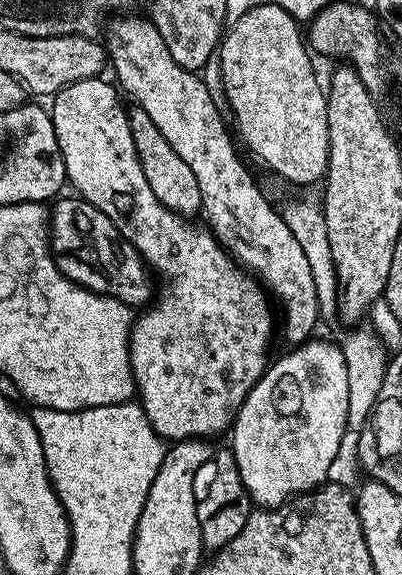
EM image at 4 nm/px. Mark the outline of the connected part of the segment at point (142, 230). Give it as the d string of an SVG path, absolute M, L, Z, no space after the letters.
M101 77L83 79L63 87L52 98L52 101L51 116L55 127L55 139L59 143L59 151L65 160L65 175L68 184L77 188L74 189L76 196L80 197L82 201L90 201L96 209L103 211L103 215L107 215L107 219L111 219L111 223L115 223L115 227L121 232L121 236L137 248L137 253L141 260L152 270L155 277L155 272L157 272L158 278L156 277L156 280L158 282L160 282L159 280L162 281L162 285L159 285L151 303L144 306L136 314L133 328L129 331L129 362L131 363L133 383L136 396L139 398L139 404L143 407L143 411L147 415L153 430L166 442L176 443L190 439L213 439L216 433L221 433L224 429L226 432L232 426L233 420L237 417L239 407L245 402L249 392L257 386L257 380L263 376L267 366L270 364L269 344L273 341L273 309L269 306L270 298L256 276L250 275L246 270L240 268L237 262L221 248L216 237L213 236L208 228L202 227L200 229L199 226L193 225L197 223L180 217L178 213L173 213L167 207L163 207L163 203L159 203L159 199L155 199L155 191L151 191L151 187L147 184L147 175L143 175L143 167L139 167L135 143L131 139L131 127L129 126L127 109L126 106L121 106L123 97L116 84L110 83L108 85L105 79Z

